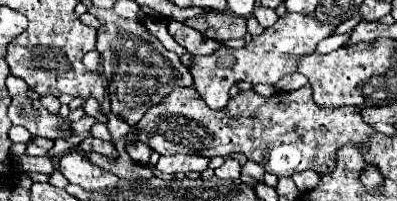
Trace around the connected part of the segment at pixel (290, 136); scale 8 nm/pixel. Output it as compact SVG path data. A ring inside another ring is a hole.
M306 85L302 89L290 91L290 93L276 93L272 97L262 97L254 91L240 91L236 97L232 97L228 109L214 111L200 101L200 95L192 87L180 87L174 89L168 97L164 97L158 105L148 109L144 117L134 127L138 133L138 139L146 145L150 145L160 155L200 155L200 157L228 157L232 153L244 153L248 161L258 163L264 167L264 171L276 175L276 177L290 177L298 171L312 169L318 175L330 173L334 169L334 157L336 151L346 143L364 143L368 141L372 127L364 123L360 109L356 107L320 107L312 99L312 87Z

